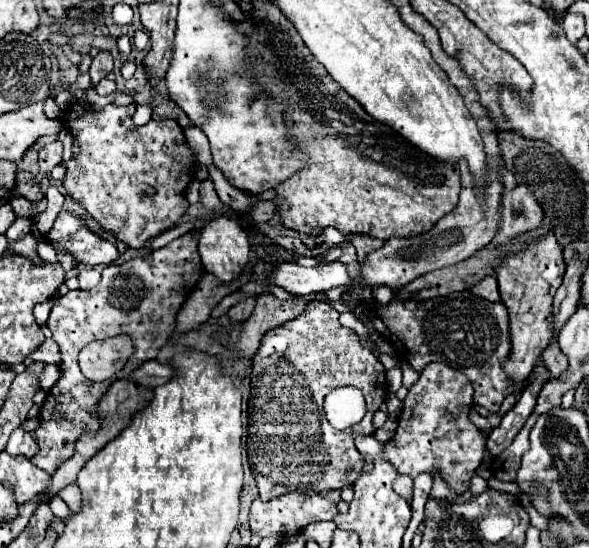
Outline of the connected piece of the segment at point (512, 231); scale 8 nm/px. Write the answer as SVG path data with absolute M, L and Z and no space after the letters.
M519 185L513 191L505 189L501 203L501 229L495 235L495 239L489 243L489 247L509 243L509 239L517 237L519 233L531 231L537 225L541 225L541 219L543 219L543 209L533 197L533 193L525 189L525 185Z

